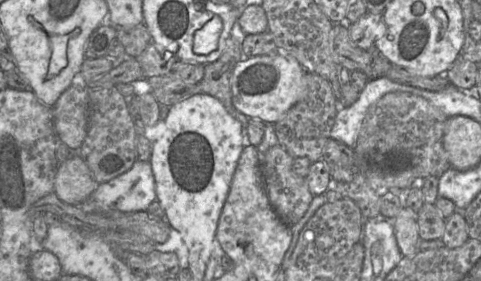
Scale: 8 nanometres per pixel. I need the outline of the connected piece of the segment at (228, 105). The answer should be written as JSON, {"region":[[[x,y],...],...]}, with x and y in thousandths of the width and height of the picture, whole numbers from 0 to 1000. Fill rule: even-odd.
{"region":[[[491,78],[484,96],[484,125],[476,135],[470,171],[459,203],[426,235],[424,270],[410,306],[391,310],[374,335],[405,338],[430,335],[451,349],[472,399],[503,441],[505,520],[520,520],[514,448],[518,420],[489,388],[482,367],[478,278],[482,256],[503,210],[501,132],[507,125]]]}

